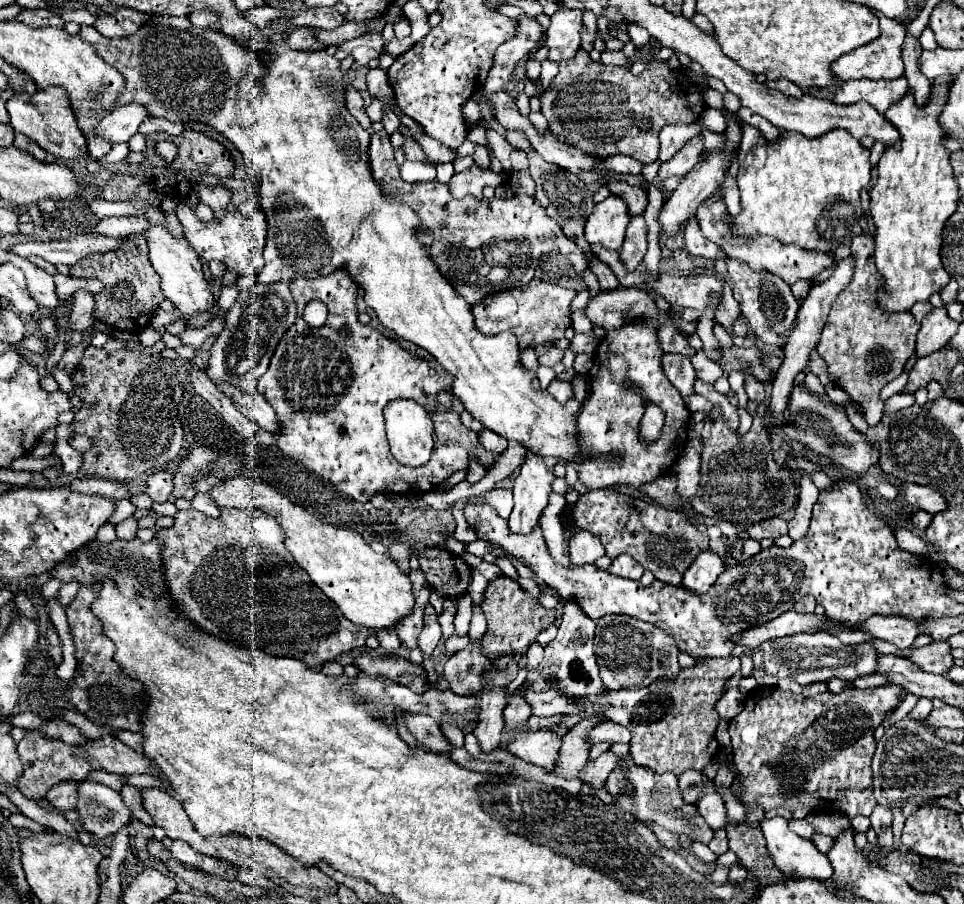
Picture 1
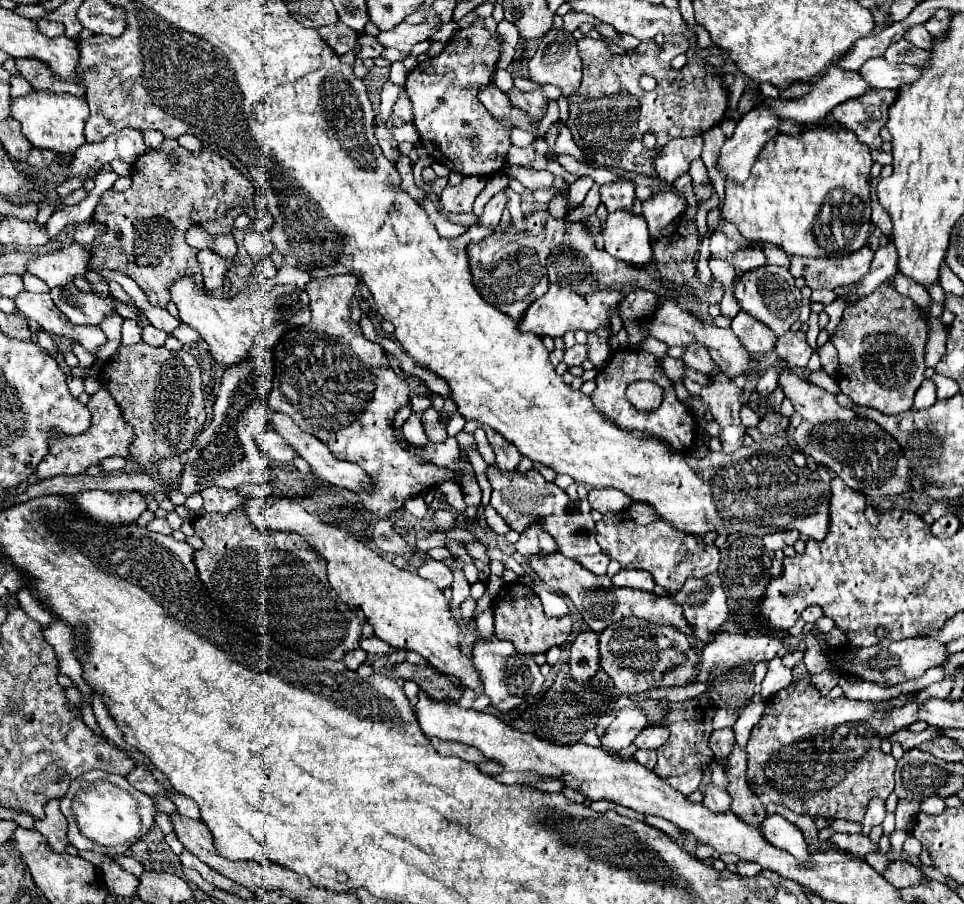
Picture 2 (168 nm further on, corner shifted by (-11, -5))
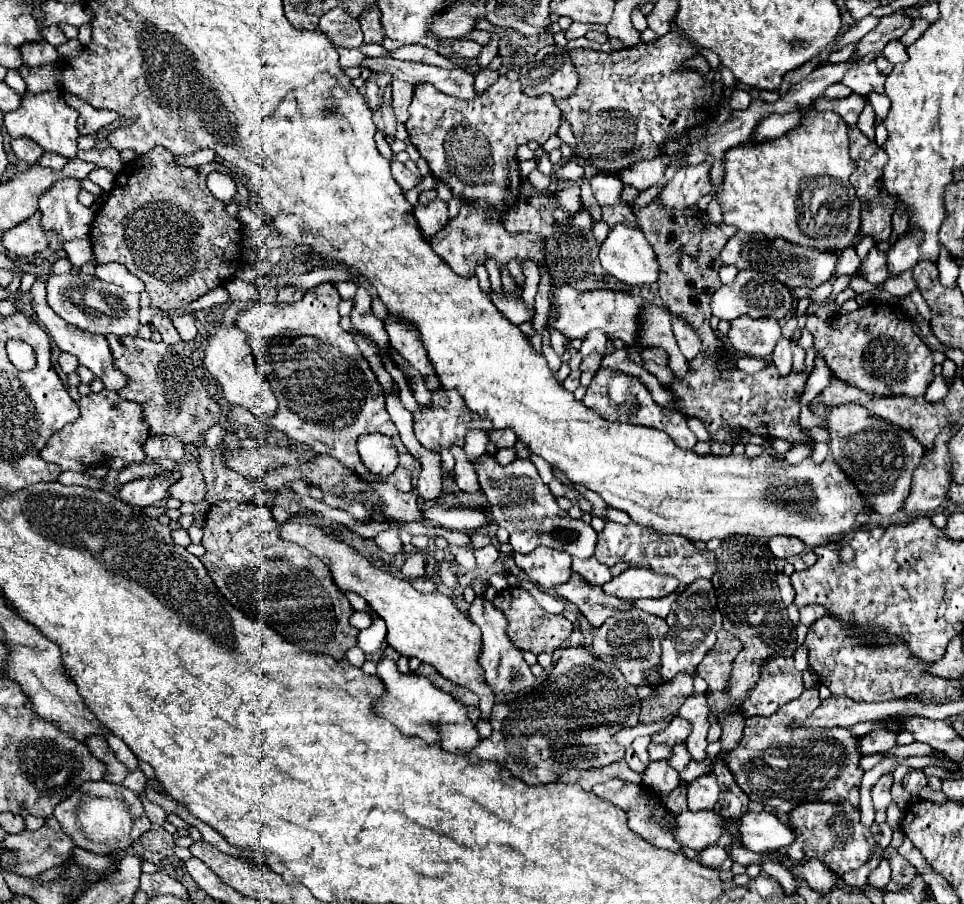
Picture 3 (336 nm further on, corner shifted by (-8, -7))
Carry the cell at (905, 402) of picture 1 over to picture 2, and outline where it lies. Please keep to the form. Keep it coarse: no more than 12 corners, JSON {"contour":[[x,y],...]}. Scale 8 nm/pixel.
{"contour":[[925,380],[913,402],[913,410],[931,408],[937,402],[937,386]]}

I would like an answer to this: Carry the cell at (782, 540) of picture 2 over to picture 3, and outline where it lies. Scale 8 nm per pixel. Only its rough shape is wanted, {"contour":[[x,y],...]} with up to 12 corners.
{"contour":[[772,536],[768,546],[784,560],[804,552],[804,544],[792,536]]}

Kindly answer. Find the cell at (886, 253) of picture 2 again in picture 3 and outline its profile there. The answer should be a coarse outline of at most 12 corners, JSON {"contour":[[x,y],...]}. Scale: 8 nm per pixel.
{"contour":[[920,236],[902,238],[886,252],[890,276],[916,266]]}

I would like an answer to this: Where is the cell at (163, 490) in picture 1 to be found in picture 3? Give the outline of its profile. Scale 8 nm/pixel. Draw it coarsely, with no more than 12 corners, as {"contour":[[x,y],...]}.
{"contour":[[150,436],[144,452],[150,460],[182,460],[184,444],[174,436]]}

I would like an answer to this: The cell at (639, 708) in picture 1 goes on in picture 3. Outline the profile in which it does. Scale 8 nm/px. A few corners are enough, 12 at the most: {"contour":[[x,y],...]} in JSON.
{"contour":[[676,744],[668,758],[676,772],[688,766],[690,756],[686,744]]}

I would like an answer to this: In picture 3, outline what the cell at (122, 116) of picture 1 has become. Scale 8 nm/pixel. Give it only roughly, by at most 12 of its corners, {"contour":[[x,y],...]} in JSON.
{"contour":[[62,178],[40,196],[42,228],[88,238],[92,208],[80,180]]}

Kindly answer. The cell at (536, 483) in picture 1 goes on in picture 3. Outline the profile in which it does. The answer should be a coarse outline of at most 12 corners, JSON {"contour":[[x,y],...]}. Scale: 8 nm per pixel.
{"contour":[[538,546],[514,552],[516,566],[544,588],[572,572],[568,552]]}

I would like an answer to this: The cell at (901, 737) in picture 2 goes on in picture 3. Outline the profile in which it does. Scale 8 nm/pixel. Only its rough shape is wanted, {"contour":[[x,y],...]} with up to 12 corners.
{"contour":[[872,730],[862,736],[864,754],[888,752],[896,748],[896,734]]}

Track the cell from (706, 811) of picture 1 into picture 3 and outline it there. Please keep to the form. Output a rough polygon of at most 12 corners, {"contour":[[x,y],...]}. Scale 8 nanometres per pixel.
{"contour":[[714,774],[688,784],[688,810],[714,808],[720,788]]}

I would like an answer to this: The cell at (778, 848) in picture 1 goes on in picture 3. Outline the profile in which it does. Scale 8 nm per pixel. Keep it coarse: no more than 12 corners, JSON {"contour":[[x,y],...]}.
{"contour":[[770,812],[740,820],[748,850],[780,850],[796,832]]}

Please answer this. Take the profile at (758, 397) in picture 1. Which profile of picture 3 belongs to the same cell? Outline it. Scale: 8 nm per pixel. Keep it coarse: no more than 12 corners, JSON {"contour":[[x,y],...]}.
{"contour":[[782,338],[772,364],[786,376],[792,370],[790,340]]}

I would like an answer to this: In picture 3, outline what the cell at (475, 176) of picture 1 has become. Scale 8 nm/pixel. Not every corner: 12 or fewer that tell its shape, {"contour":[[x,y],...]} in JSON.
{"contour":[[440,198],[416,204],[414,216],[426,238],[448,224],[448,204]]}

